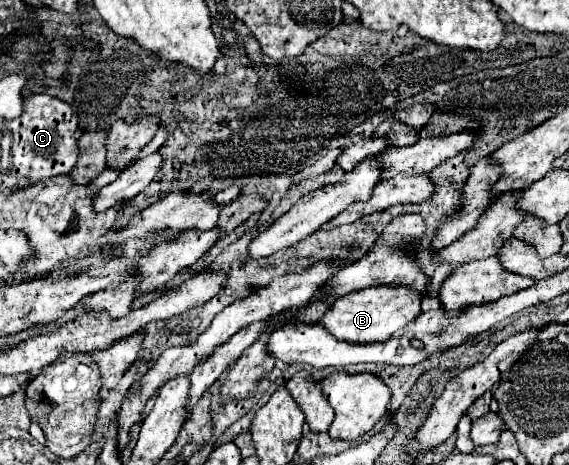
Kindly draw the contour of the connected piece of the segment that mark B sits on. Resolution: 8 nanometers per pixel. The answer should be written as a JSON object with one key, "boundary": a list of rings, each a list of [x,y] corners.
{"boundary":[[[374,285],[372,289],[360,289],[356,293],[348,293],[332,303],[332,307],[324,313],[320,323],[340,341],[348,343],[374,343],[388,341],[398,329],[416,321],[422,313],[422,301],[426,293],[416,293],[414,289],[406,289],[406,285]]]}

